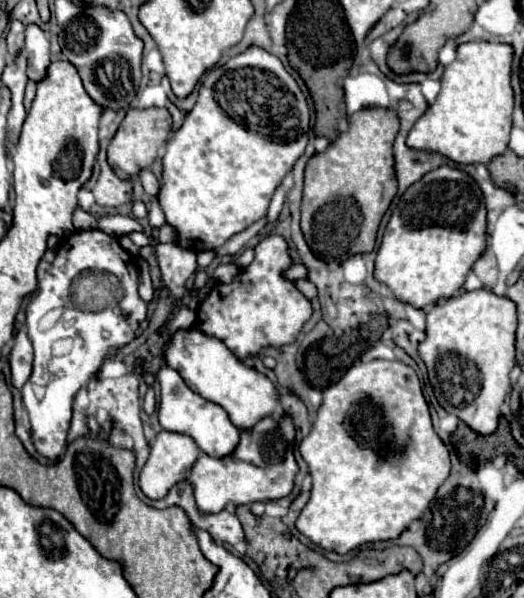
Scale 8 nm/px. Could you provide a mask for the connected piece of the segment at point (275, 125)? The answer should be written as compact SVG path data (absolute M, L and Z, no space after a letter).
M249 47L225 65L207 71L195 107L187 113L181 129L167 141L163 157L159 205L167 217L167 223L177 231L177 245L189 251L215 251L229 237L259 221L265 215L265 209L269 207L281 179L303 155L307 147L307 131L307 101L275 55L259 47Z

